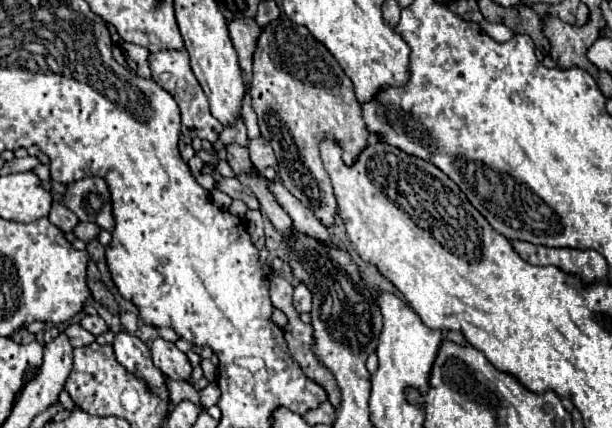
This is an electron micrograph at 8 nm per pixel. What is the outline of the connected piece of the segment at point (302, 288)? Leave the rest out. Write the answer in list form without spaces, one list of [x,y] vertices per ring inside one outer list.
[[[298,284],[294,288],[294,306],[298,312],[310,312],[312,310],[312,292],[306,284]]]

